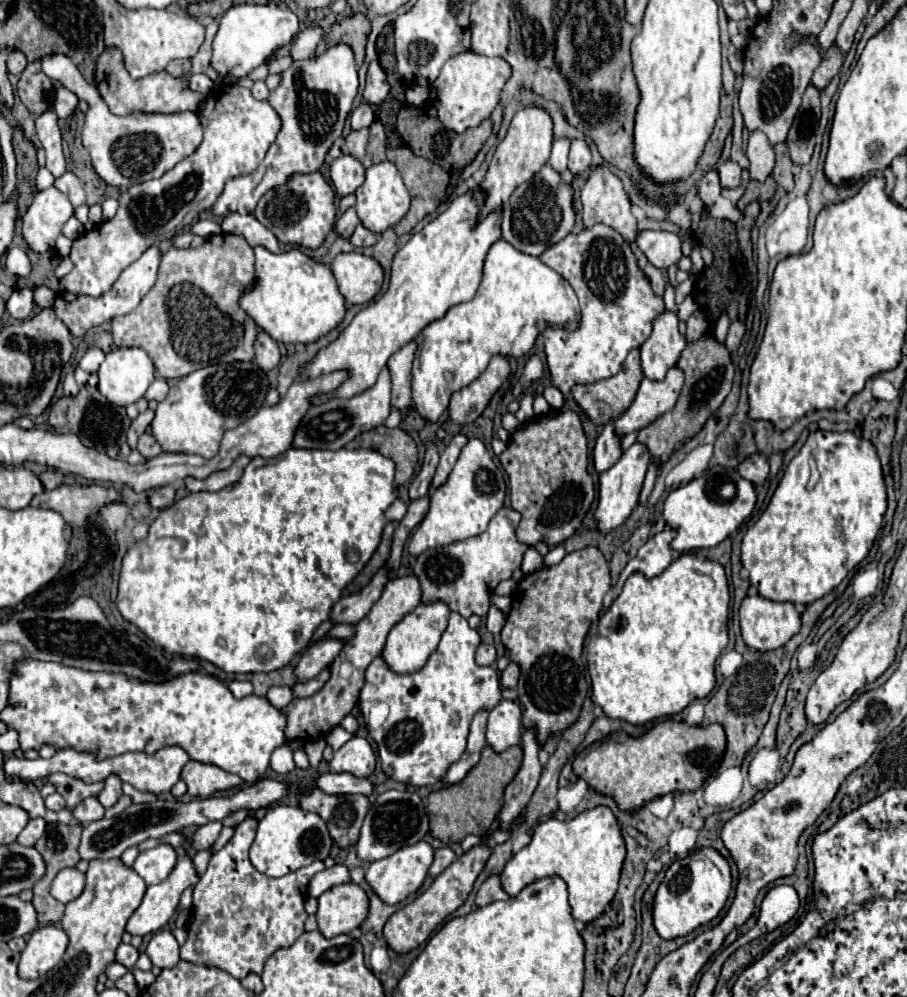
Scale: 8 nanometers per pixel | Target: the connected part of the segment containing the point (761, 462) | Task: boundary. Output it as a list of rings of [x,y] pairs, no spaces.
[[[751,456],[749,460],[743,460],[739,464],[739,474],[757,486],[757,484],[765,482],[765,478],[769,474],[769,464],[763,456]]]

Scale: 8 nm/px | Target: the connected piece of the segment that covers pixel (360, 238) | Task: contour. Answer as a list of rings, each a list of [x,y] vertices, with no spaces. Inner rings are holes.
[[[359,224],[357,228],[355,228],[355,232],[353,232],[353,236],[351,236],[351,244],[353,246],[373,246],[377,242],[377,236],[371,232],[371,230],[367,230],[363,224]]]

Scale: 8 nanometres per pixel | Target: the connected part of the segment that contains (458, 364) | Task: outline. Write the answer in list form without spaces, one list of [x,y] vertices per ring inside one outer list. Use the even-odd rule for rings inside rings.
[[[503,238],[497,240],[485,258],[483,280],[481,280],[479,290],[473,296],[473,300],[453,306],[441,320],[431,322],[415,338],[419,348],[417,348],[417,356],[413,360],[411,386],[413,386],[413,404],[415,404],[417,412],[425,420],[437,422],[439,416],[447,410],[451,394],[465,388],[475,378],[479,378],[481,372],[487,368],[491,356],[501,354],[501,356],[521,358],[533,348],[537,336],[547,326],[573,324],[575,320],[579,320],[579,316],[581,316],[581,312],[579,312],[577,294],[573,292],[573,288],[569,284],[565,284],[565,280],[561,280],[561,276],[557,276],[557,272],[553,272],[549,266],[545,266],[539,258],[515,250],[507,240],[503,240]],[[445,374],[453,374],[453,378],[447,380]]]

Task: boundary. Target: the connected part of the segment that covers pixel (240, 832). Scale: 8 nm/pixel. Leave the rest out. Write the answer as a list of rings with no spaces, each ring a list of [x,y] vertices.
[[[247,816],[235,830],[235,836],[211,856],[209,866],[205,874],[201,876],[199,884],[193,888],[193,922],[189,924],[189,936],[187,942],[181,946],[181,960],[199,964],[199,966],[215,966],[223,972],[229,972],[237,980],[243,980],[249,972],[261,975],[265,960],[279,948],[291,946],[303,932],[305,932],[305,896],[307,886],[311,878],[325,868],[321,860],[315,860],[313,864],[299,868],[291,874],[285,874],[281,878],[269,878],[255,870],[255,866],[249,860],[249,848],[255,838],[257,820],[253,816]]]

